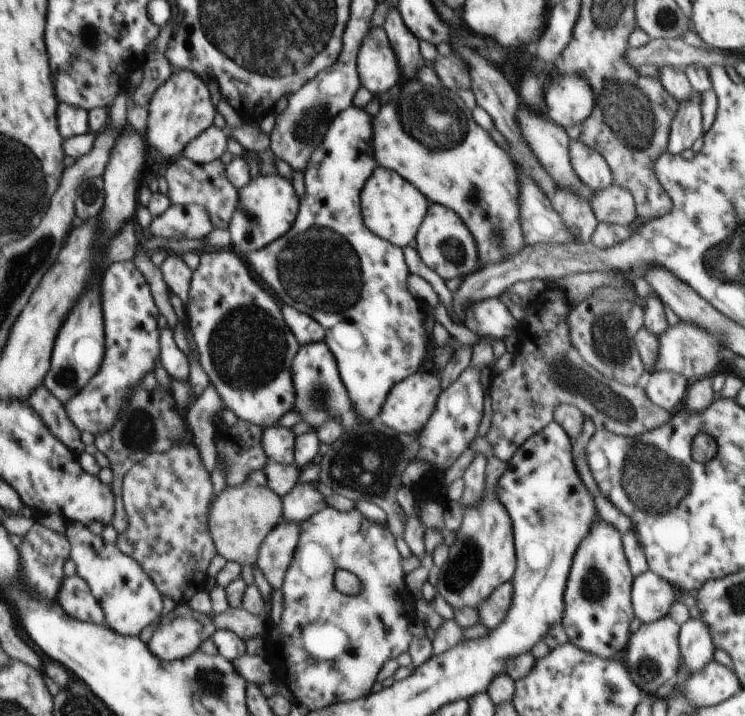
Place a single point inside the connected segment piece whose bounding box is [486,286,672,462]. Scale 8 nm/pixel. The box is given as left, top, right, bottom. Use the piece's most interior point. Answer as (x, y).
(547, 369)

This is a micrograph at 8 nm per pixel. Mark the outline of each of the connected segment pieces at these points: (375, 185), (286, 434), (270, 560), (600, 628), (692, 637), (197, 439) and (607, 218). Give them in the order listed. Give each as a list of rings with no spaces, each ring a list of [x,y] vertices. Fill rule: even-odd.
[[[377,166],[361,190],[361,211],[366,228],[399,246],[408,246],[417,235],[430,201],[413,184],[393,170]]]
[[[279,425],[264,428],[261,439],[262,450],[269,461],[291,465],[295,462],[295,438],[292,428]]]
[[[280,521],[258,550],[254,567],[259,568],[272,589],[280,589],[296,550],[301,530],[297,522]]]
[[[598,518],[574,555],[564,593],[561,623],[570,643],[603,659],[612,659],[627,646],[631,620],[635,619],[631,601],[634,576],[621,541],[621,534]]]
[[[690,618],[681,624],[678,640],[683,666],[690,673],[698,672],[714,661],[713,638],[701,618]]]
[[[209,384],[204,390],[204,394],[197,398],[185,412],[185,420],[191,432],[191,444],[197,446],[200,451],[208,474],[211,474],[215,468],[219,455],[214,440],[216,429],[211,423],[217,413],[224,413],[225,411],[225,404],[215,386]]]
[[[612,184],[593,191],[590,203],[600,223],[633,226],[639,222],[634,197],[624,187]]]

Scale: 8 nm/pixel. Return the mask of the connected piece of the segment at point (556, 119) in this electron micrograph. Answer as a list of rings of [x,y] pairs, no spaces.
[[[555,73],[552,85],[544,94],[547,104],[546,118],[559,127],[580,124],[593,111],[595,92],[580,75]]]

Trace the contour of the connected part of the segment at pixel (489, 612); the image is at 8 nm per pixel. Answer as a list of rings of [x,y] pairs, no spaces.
[[[513,582],[501,584],[494,592],[476,609],[479,612],[483,625],[490,630],[502,624],[510,610],[513,601]]]

